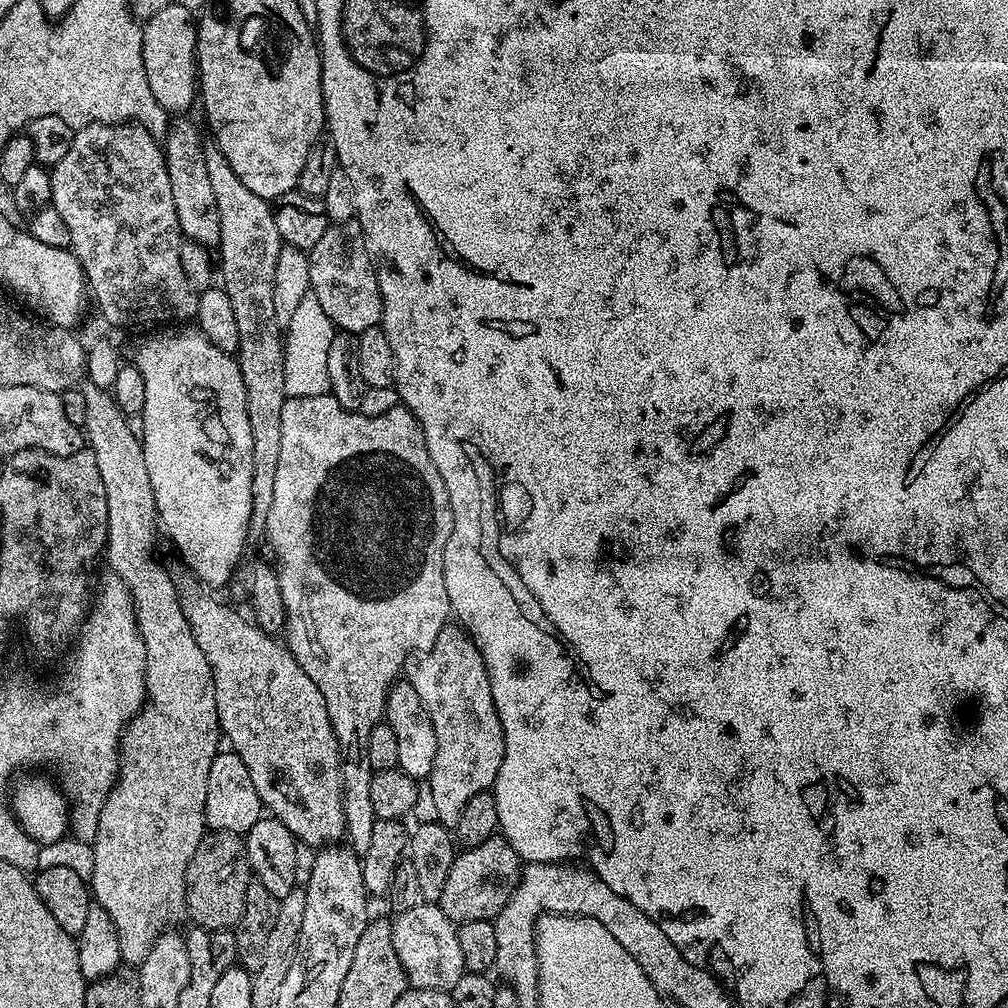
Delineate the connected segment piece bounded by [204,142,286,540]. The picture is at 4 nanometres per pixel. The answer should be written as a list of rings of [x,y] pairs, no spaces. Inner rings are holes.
[[[208,142],[204,145],[204,153],[206,154],[206,171],[210,177],[210,186],[214,190],[214,202],[218,204],[218,222],[220,223],[220,243],[218,245],[218,276],[222,281],[222,287],[226,294],[230,294],[230,303],[234,309],[234,318],[238,322],[238,346],[236,352],[240,361],[240,369],[242,370],[242,382],[246,386],[246,410],[250,418],[250,434],[254,438],[254,450],[252,451],[252,513],[250,514],[250,522],[248,523],[248,534],[251,539],[260,538],[264,533],[266,524],[266,514],[270,512],[270,502],[274,500],[274,474],[278,470],[278,453],[282,447],[282,406],[286,399],[284,394],[284,337],[282,329],[278,326],[278,322],[274,318],[274,266],[278,262],[278,254],[282,247],[282,241],[278,234],[278,226],[274,226],[274,214],[269,201],[258,198],[258,194],[253,194],[249,188],[238,178],[238,174],[234,174],[230,162],[226,162],[226,158],[222,154],[222,150],[218,150],[215,142]]]

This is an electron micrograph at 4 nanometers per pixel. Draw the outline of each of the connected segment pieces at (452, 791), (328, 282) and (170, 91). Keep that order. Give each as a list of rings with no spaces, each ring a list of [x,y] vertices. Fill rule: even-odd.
[[[445,626],[438,638],[434,638],[434,644],[419,659],[412,669],[407,669],[406,679],[412,683],[414,690],[418,690],[418,698],[422,698],[422,706],[426,706],[430,722],[434,722],[434,738],[438,738],[438,751],[434,754],[434,766],[428,775],[426,787],[432,791],[429,793],[434,802],[436,820],[445,826],[454,826],[466,802],[470,802],[474,794],[489,791],[498,778],[498,766],[502,766],[504,757],[504,731],[490,694],[490,678],[486,674],[484,659],[472,637],[463,628]]]
[[[338,220],[329,223],[328,229],[308,252],[311,291],[318,298],[326,318],[339,331],[359,334],[377,327],[383,321],[384,307],[378,286],[376,268],[364,241],[359,220]]]
[[[170,2],[158,14],[154,14],[146,21],[143,21],[140,37],[142,38],[142,66],[146,70],[146,82],[150,82],[150,90],[154,98],[169,114],[184,114],[191,106],[192,100],[198,96],[198,73],[196,70],[196,25],[197,21],[192,20],[193,9],[182,6],[178,2]]]

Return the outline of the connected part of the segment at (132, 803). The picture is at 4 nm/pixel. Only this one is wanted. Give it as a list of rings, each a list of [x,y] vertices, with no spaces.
[[[84,384],[83,391],[86,398],[86,420],[82,427],[82,431],[86,437],[86,444],[87,447],[91,448],[92,453],[94,454],[94,458],[98,458],[98,474],[102,474],[102,486],[106,486],[106,510],[108,511],[108,542],[106,547],[110,550],[112,563],[115,564],[117,572],[120,572],[120,575],[125,577],[125,580],[128,580],[128,584],[131,584],[131,587],[128,589],[128,593],[132,598],[136,599],[136,607],[139,608],[139,617],[136,619],[136,625],[138,626],[138,630],[143,630],[144,634],[140,637],[142,642],[144,643],[144,650],[146,652],[146,666],[145,666],[145,682],[146,682],[146,690],[148,691],[147,700],[144,703],[140,712],[137,713],[136,717],[129,722],[127,728],[123,731],[123,736],[120,737],[120,770],[116,774],[116,783],[112,785],[112,789],[108,792],[108,797],[106,798],[106,802],[102,806],[102,810],[100,811],[100,817],[98,818],[98,822],[96,823],[96,838],[94,843],[91,845],[92,848],[92,876],[90,875],[90,891],[94,897],[95,903],[100,904],[106,910],[106,914],[110,914],[110,918],[114,918],[114,926],[118,930],[118,938],[120,939],[120,958],[121,961],[125,965],[128,966],[138,966],[141,964],[144,959],[146,958],[146,954],[150,954],[150,950],[154,946],[154,942],[156,939],[159,938],[161,932],[167,932],[173,926],[176,926],[176,923],[179,922],[180,919],[184,920],[186,916],[187,910],[187,902],[186,898],[184,897],[184,875],[186,874],[187,870],[187,863],[190,862],[190,858],[194,855],[194,850],[197,849],[198,844],[202,842],[205,833],[206,833],[206,825],[208,823],[208,819],[206,818],[206,782],[210,778],[210,766],[212,765],[212,759],[215,758],[218,749],[221,747],[222,744],[222,733],[220,731],[220,723],[218,722],[218,706],[214,702],[214,678],[212,677],[212,671],[210,670],[210,662],[206,662],[206,654],[202,654],[202,650],[198,650],[198,642],[194,642],[194,634],[190,634],[190,626],[186,622],[186,614],[182,614],[182,606],[180,605],[180,599],[178,598],[178,594],[174,590],[174,584],[170,577],[164,576],[164,573],[160,571],[160,568],[157,568],[155,561],[151,560],[152,558],[152,534],[153,532],[158,530],[158,517],[156,515],[156,503],[154,502],[154,490],[150,486],[150,474],[146,470],[146,459],[143,458],[143,446],[141,444],[141,437],[135,436],[130,430],[130,426],[128,425],[127,419],[125,417],[124,411],[118,407],[116,401],[112,398],[111,391],[105,390],[104,392],[100,388],[95,388],[92,384]]]

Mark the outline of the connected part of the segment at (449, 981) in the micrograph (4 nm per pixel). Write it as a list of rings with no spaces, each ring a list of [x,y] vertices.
[[[421,902],[418,906],[399,913],[392,920],[394,950],[398,953],[398,962],[402,962],[406,970],[411,987],[451,990],[466,973],[462,950],[458,946],[457,925],[446,918],[439,903],[428,903]]]

